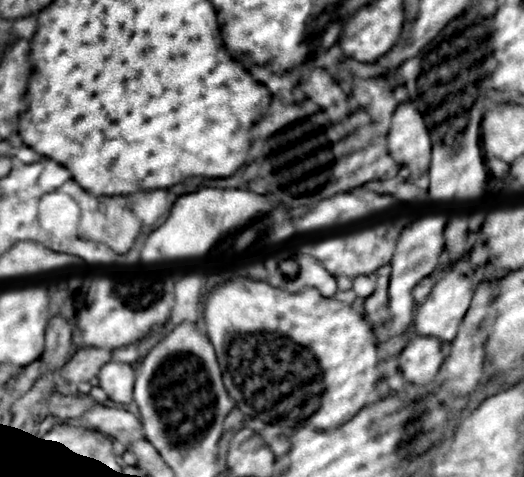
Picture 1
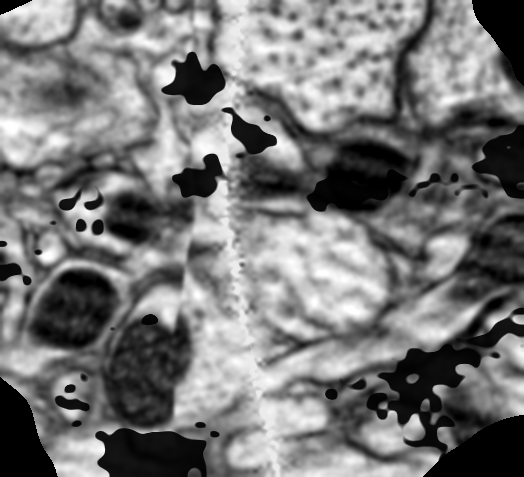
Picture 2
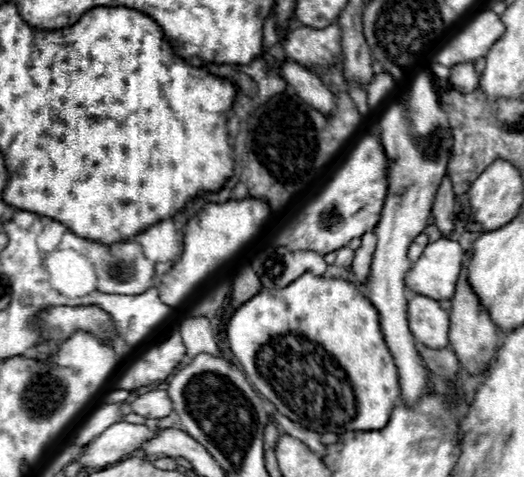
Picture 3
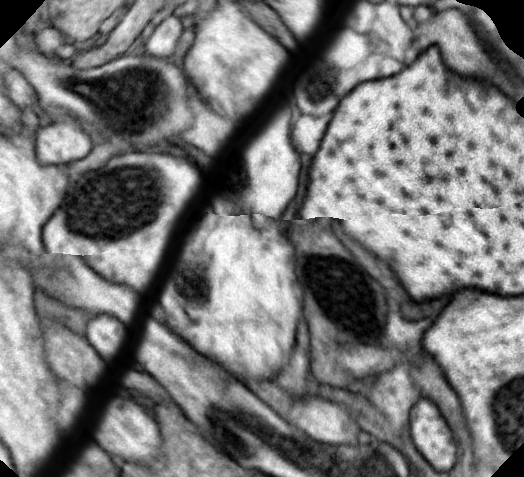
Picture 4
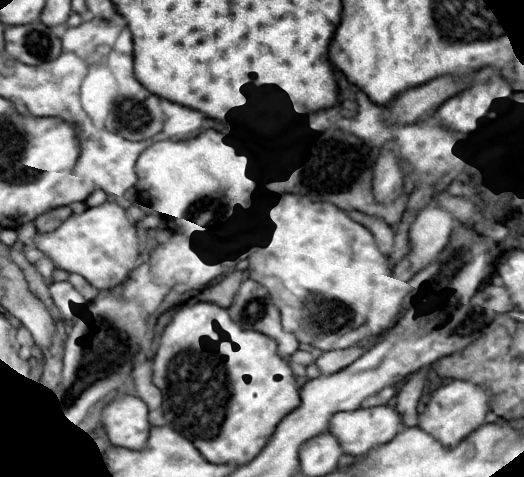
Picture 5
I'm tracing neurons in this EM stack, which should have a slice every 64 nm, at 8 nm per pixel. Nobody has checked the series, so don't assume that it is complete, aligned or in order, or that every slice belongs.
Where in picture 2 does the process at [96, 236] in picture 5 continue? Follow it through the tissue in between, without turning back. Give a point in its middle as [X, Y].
[108, 210]

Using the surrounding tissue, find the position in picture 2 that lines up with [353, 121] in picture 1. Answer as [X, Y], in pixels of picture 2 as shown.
[427, 196]

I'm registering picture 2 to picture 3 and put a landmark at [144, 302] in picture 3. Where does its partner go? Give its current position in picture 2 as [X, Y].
[175, 145]

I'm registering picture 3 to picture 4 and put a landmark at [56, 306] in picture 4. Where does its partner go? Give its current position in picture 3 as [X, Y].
[451, 390]

